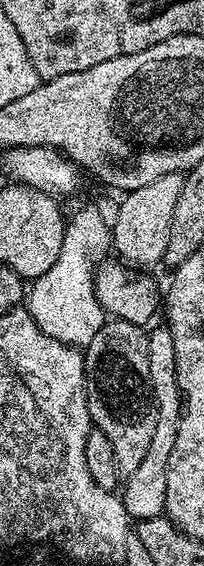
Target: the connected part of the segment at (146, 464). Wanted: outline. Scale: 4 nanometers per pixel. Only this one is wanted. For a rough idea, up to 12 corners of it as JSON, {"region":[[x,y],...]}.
{"region":[[167,326],[148,332],[154,438],[122,484],[136,522],[164,515],[182,407]]}

